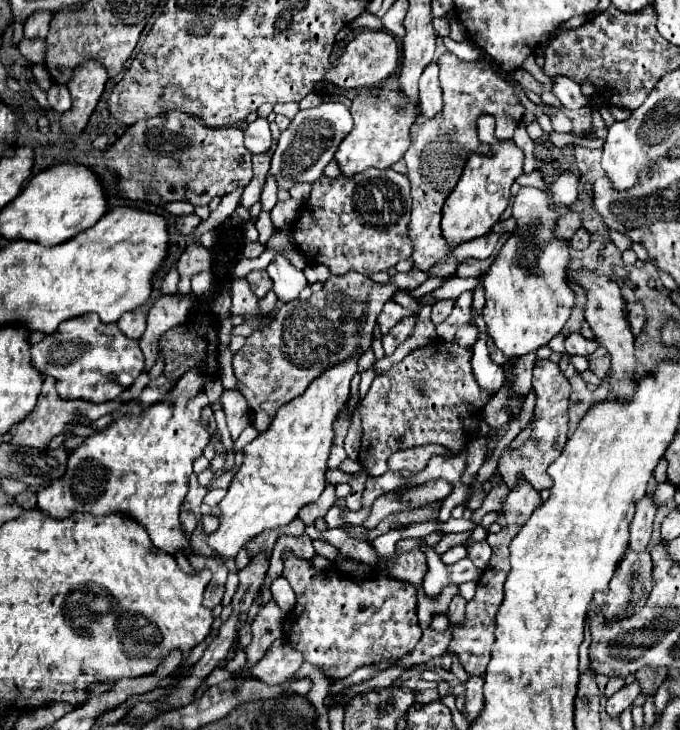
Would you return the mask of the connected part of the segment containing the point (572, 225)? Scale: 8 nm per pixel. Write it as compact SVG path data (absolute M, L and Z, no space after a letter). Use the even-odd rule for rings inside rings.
M566 210L566 212L562 212L562 216L560 216L560 220L558 220L556 234L558 234L560 238L570 240L570 238L576 234L576 230L578 230L580 226L582 226L582 218L580 218L576 212Z

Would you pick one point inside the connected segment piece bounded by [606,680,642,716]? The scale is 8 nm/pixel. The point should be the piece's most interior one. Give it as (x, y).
(625, 696)

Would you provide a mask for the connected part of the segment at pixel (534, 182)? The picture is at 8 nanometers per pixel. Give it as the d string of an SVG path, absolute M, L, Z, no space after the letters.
M540 172L522 174L516 182L518 182L520 186L534 186L534 188L544 188L544 190L546 190L546 182L542 180L542 174L540 174Z

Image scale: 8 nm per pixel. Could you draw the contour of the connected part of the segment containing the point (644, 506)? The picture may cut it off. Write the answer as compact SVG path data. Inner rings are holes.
M644 496L638 506L636 506L636 514L634 520L630 524L630 542L628 542L628 550L634 552L642 552L646 550L650 536L652 536L652 520L654 520L654 498L652 496Z

